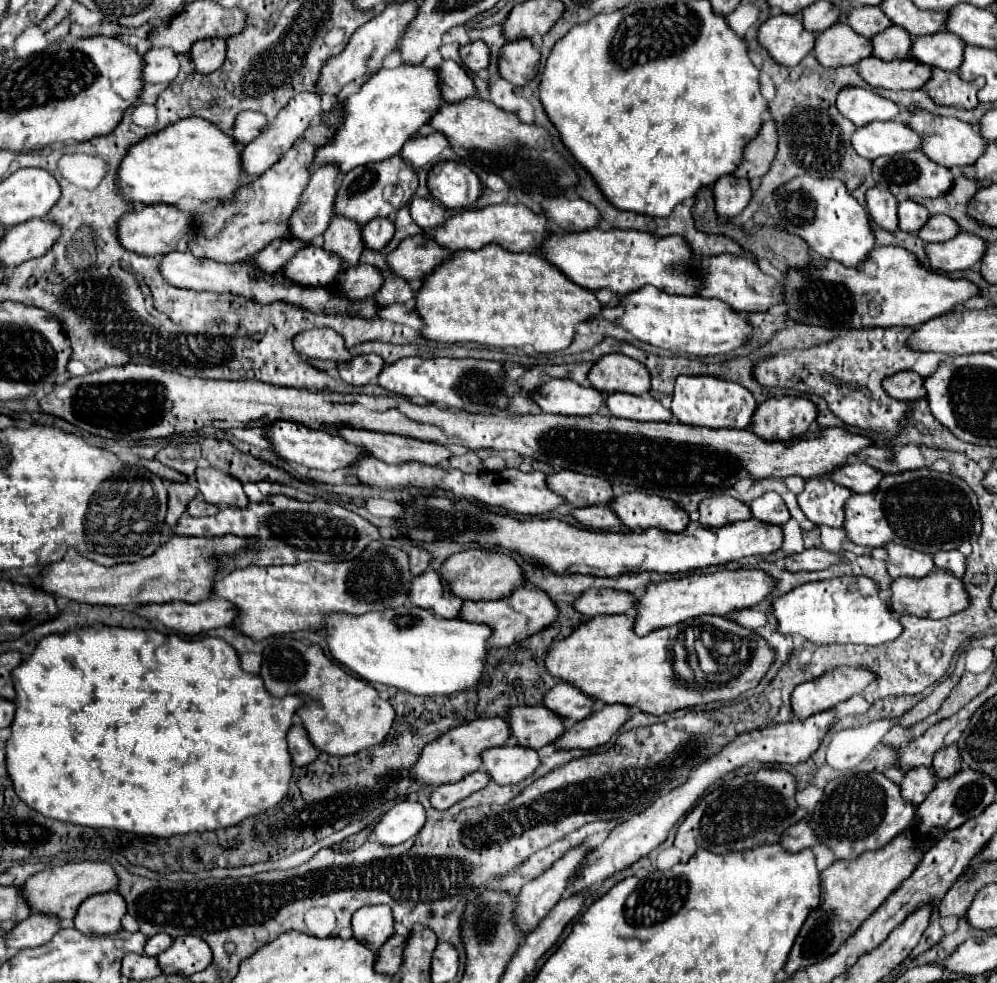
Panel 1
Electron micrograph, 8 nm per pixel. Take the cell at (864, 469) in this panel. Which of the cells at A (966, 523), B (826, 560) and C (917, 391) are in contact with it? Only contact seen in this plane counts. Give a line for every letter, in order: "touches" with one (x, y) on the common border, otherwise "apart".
A: touches (873, 489)
B: apart
C: apart

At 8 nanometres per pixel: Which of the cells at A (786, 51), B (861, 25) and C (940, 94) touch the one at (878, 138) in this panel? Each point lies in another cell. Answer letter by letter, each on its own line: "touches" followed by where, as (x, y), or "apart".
A: apart
B: apart
C: apart

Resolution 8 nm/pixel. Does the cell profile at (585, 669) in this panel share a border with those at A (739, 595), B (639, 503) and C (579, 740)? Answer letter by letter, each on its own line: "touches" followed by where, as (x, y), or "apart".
A: touches (651, 631)
B: apart
C: touches (617, 703)

